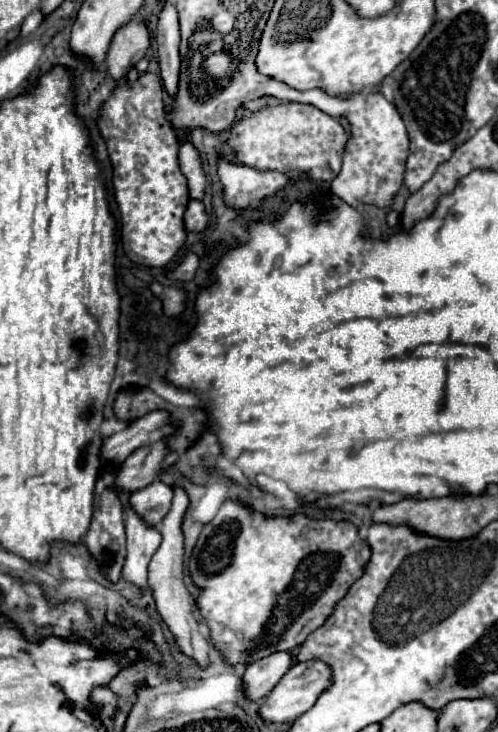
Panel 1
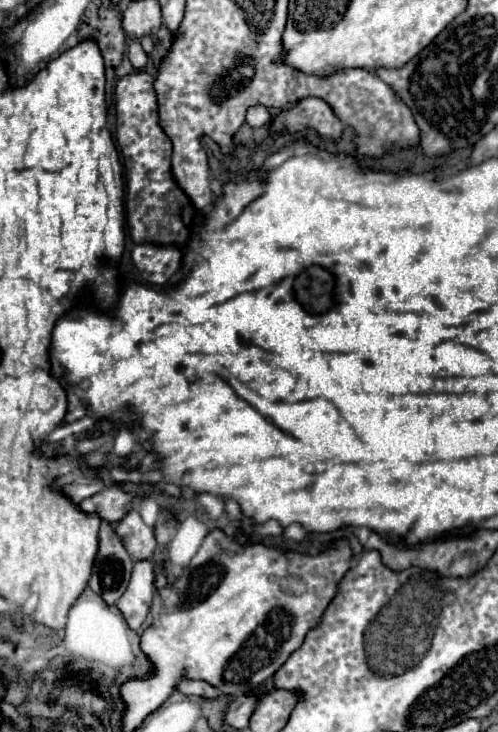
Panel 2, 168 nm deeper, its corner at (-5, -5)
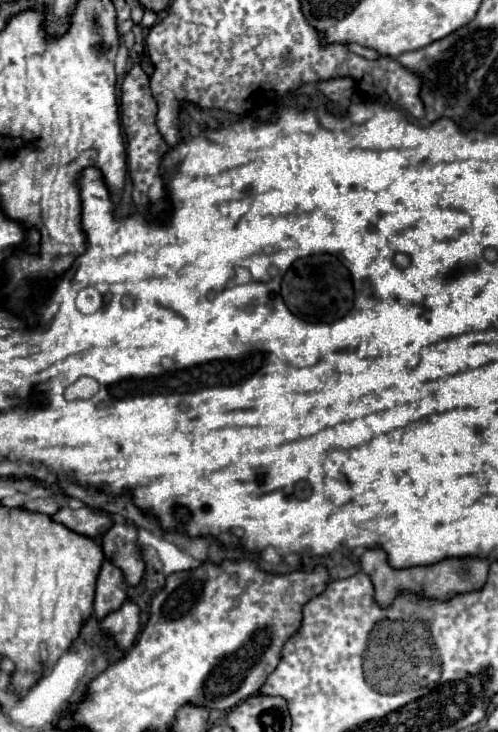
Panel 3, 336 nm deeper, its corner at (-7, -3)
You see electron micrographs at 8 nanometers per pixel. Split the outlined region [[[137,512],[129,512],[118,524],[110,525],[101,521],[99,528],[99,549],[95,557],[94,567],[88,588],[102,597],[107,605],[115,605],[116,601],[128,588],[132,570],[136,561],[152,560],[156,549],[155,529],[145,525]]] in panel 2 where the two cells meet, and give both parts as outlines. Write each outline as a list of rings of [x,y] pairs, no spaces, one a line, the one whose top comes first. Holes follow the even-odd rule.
[[[129,512],[114,527],[115,534],[134,562],[152,560],[152,554],[157,547],[155,529],[145,525],[142,520],[139,513]]]
[[[101,521],[99,549],[88,588],[100,595],[107,605],[115,605],[128,588],[134,564],[115,534],[114,526]]]

